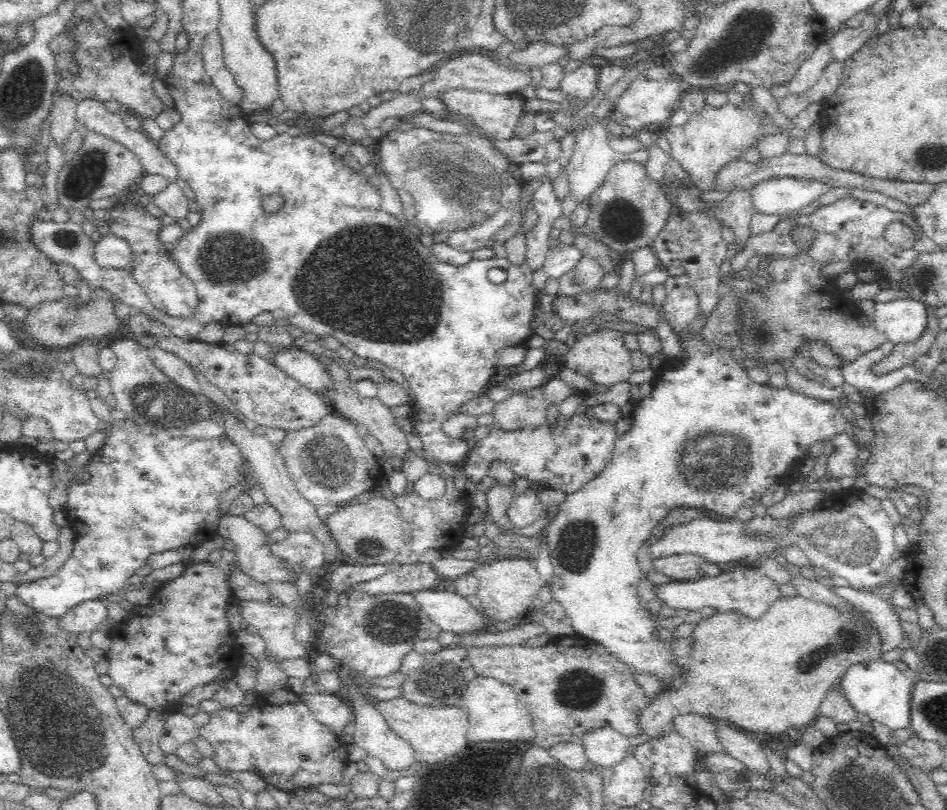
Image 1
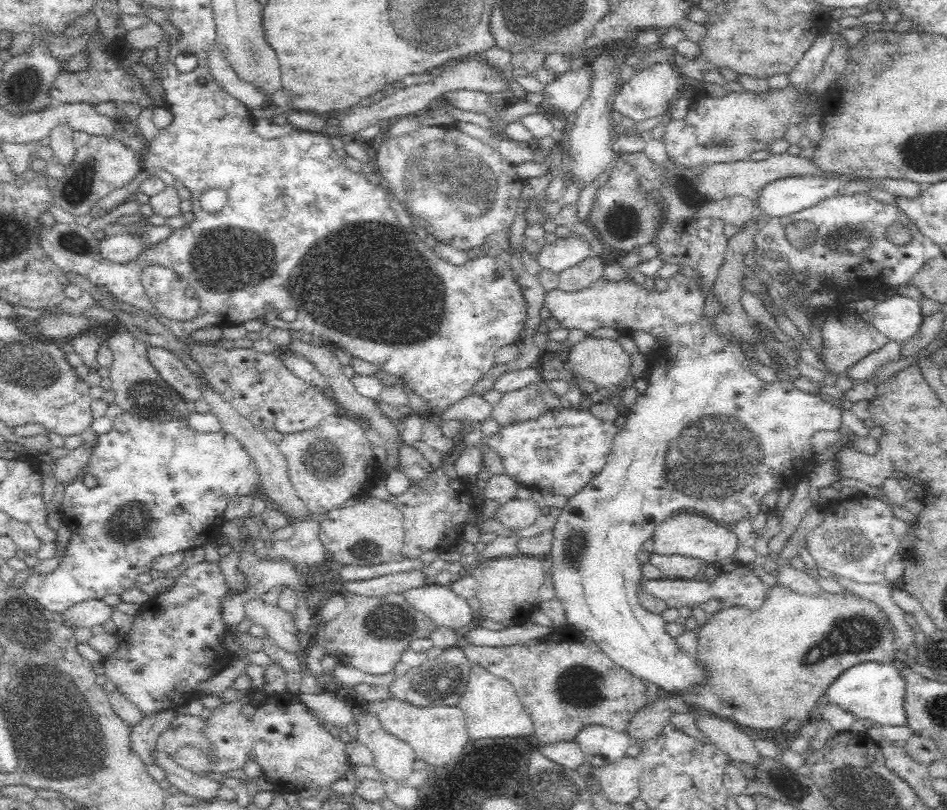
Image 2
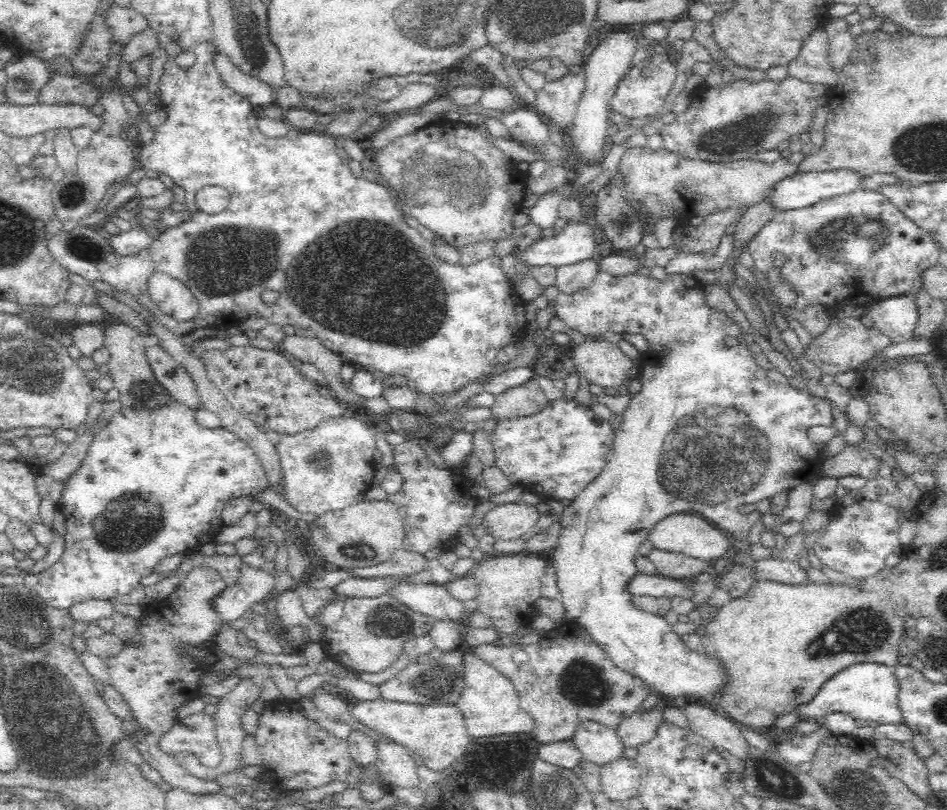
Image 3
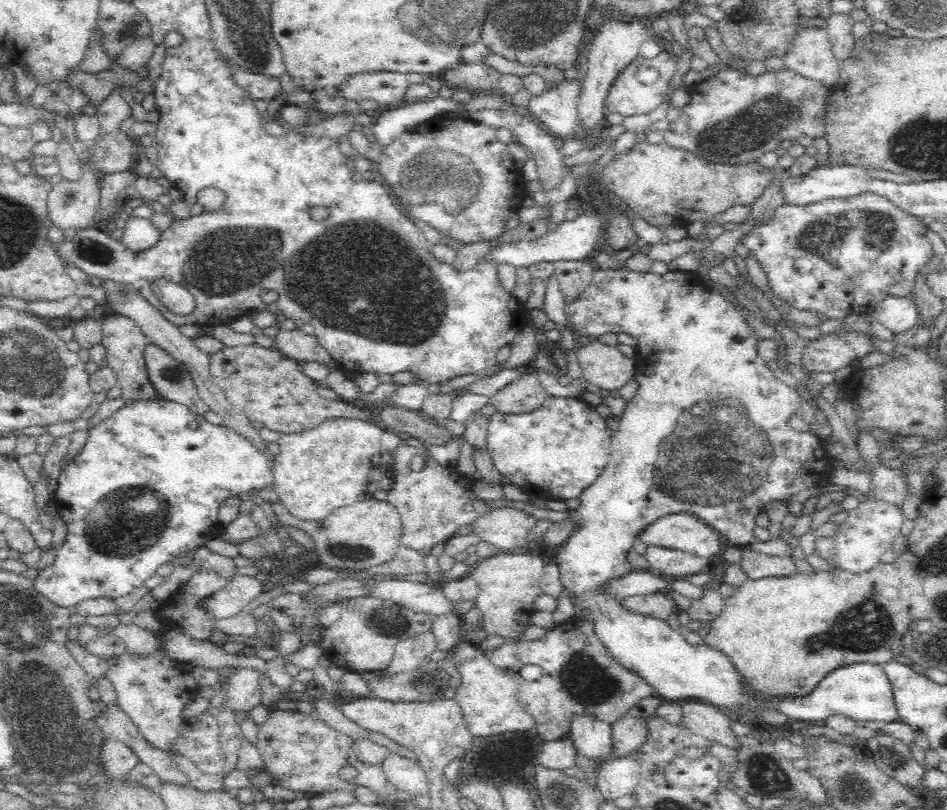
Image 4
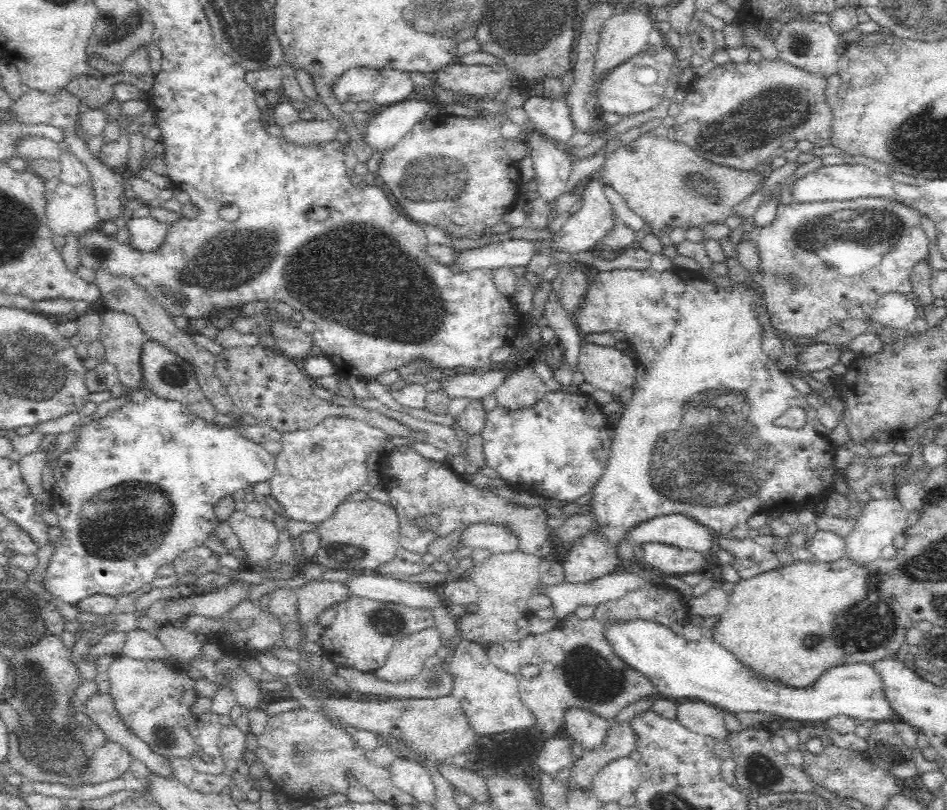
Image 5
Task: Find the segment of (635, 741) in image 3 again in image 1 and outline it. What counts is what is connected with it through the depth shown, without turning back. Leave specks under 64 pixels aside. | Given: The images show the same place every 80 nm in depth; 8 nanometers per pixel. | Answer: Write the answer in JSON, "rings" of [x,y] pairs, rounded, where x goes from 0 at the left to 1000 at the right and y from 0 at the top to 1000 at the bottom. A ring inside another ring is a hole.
{"rings":[[[847,736],[831,738],[813,746],[813,751],[800,763],[789,765],[771,756],[756,757],[738,765],[729,786],[729,807],[723,811],[706,843],[685,865],[674,889],[678,904],[695,911],[701,898],[710,893],[713,884],[737,881],[759,891],[798,906],[822,909],[834,899],[851,900],[860,895],[865,872],[875,847],[885,842],[901,821],[917,814],[929,814],[931,794],[921,765],[887,758],[884,753],[853,742]]]}

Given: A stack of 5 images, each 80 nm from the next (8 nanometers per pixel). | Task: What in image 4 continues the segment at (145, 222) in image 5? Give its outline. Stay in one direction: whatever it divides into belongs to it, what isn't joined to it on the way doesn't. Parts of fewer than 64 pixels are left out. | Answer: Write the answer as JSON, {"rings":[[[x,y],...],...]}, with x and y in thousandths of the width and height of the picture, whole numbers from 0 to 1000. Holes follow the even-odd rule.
{"rings":[[[138,267],[133,269],[132,284],[124,298],[131,309],[146,311],[163,304],[170,286],[157,270]]]}

